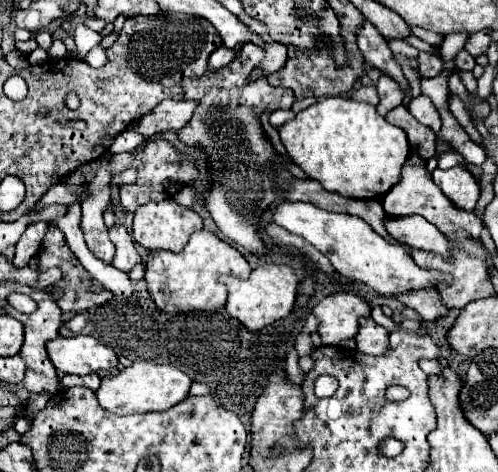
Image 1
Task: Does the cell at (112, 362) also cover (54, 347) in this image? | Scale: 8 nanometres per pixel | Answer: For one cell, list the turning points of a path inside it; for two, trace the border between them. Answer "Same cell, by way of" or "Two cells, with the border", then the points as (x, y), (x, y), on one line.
Same cell, by way of (113, 359), (89, 350), (67, 345)

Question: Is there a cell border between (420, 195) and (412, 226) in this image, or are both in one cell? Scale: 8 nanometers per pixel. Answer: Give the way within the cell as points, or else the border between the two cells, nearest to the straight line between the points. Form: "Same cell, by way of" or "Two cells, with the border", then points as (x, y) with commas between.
Two cells, with the border (387, 217), (403, 219), (406, 216), (420, 215), (432, 224), (435, 224), (436, 228), (439, 228), (440, 232), (448, 237)

